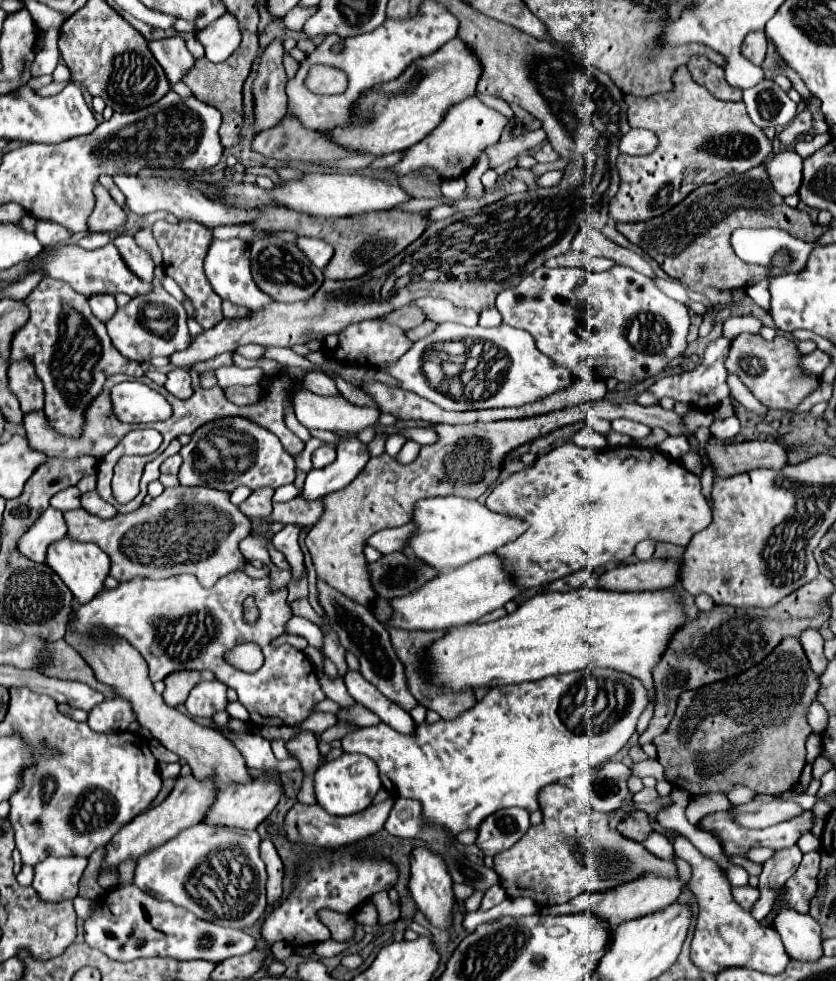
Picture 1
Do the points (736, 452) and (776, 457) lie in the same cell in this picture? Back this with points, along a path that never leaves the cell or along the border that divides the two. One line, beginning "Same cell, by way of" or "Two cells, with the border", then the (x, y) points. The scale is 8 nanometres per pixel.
Same cell, by way of (754, 461)

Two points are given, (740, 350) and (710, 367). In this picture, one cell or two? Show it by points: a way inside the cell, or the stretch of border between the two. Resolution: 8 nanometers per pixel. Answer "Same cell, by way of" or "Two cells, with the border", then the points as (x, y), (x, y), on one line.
Two cells, with the border (730, 374), (727, 371), (725, 363), (732, 345), (732, 340)

